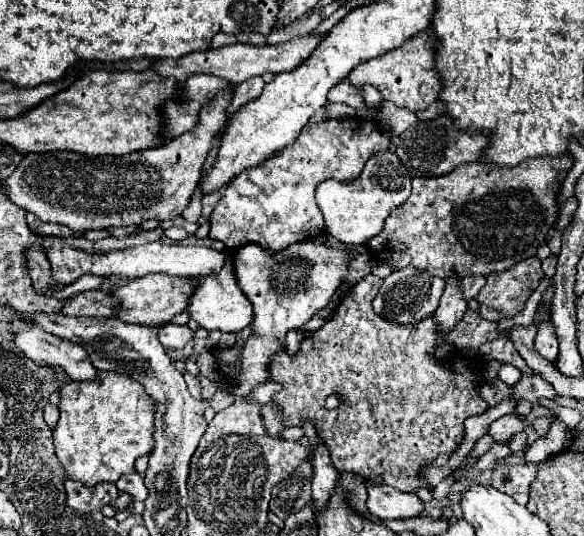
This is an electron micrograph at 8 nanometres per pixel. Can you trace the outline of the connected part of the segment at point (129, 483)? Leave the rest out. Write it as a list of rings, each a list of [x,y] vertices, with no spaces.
[[[139,473],[121,475],[115,485],[117,485],[119,491],[127,491],[127,495],[131,495],[135,501],[145,501],[147,499],[147,487],[145,487],[143,477]]]

